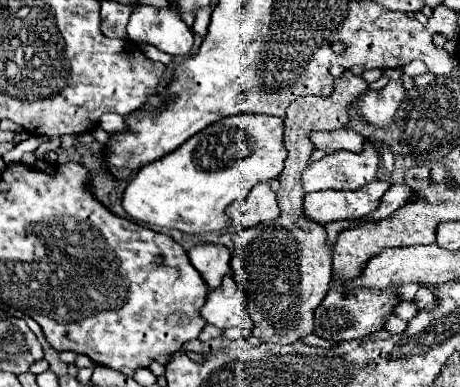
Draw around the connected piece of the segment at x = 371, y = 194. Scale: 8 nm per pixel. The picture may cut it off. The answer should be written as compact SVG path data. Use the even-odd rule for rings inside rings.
M374 180L354 192L310 192L304 198L304 216L318 224L362 218L376 210L388 188L386 180Z

